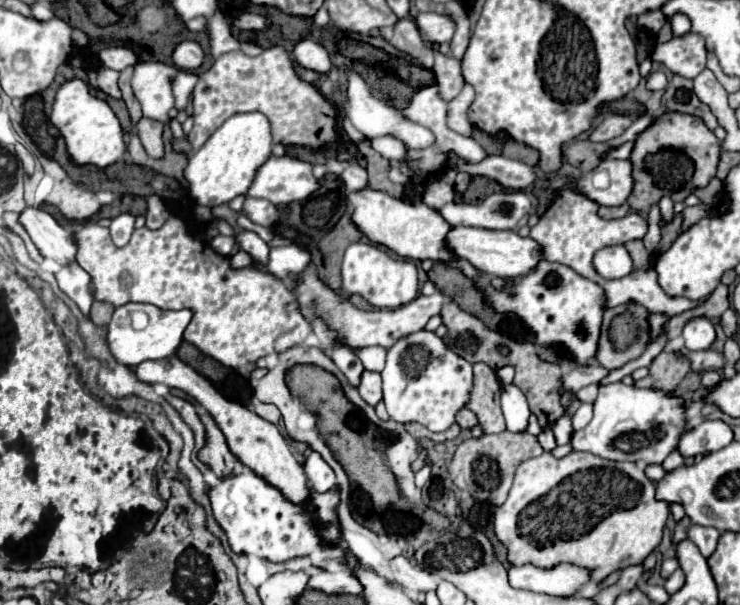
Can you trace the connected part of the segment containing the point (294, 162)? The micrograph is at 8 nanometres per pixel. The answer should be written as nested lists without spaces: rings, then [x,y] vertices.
[[[281,155],[269,157],[269,161],[257,169],[247,195],[267,199],[273,205],[289,205],[307,199],[317,187],[311,163]]]

